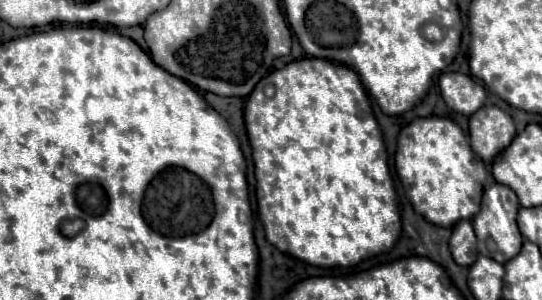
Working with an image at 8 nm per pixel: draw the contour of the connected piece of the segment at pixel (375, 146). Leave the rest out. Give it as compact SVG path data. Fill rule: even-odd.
M311 56L285 64L249 94L245 126L253 148L259 218L273 246L313 266L355 266L365 258L393 248L401 234L397 194L389 174L381 130L355 70ZM267 82L271 85L264 88L267 98L263 98L261 86Z

